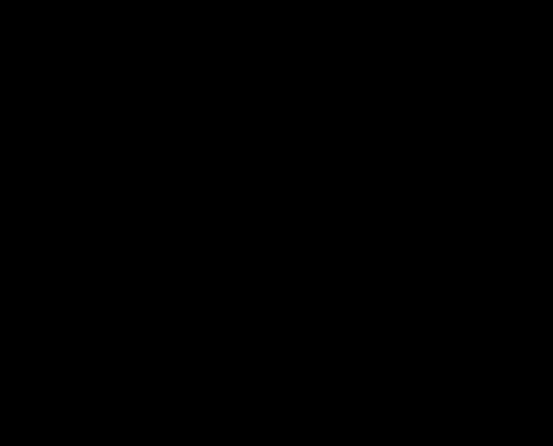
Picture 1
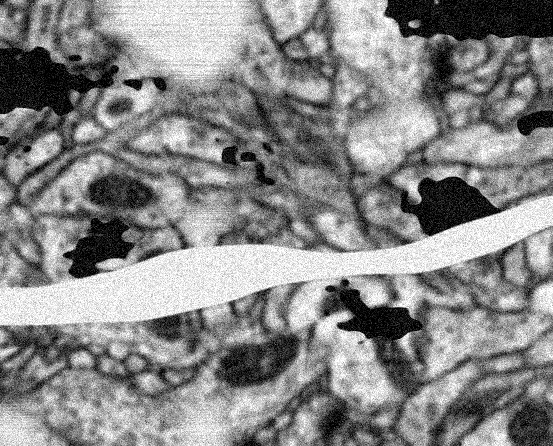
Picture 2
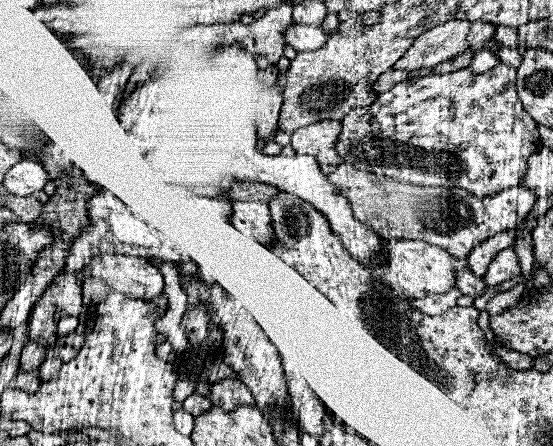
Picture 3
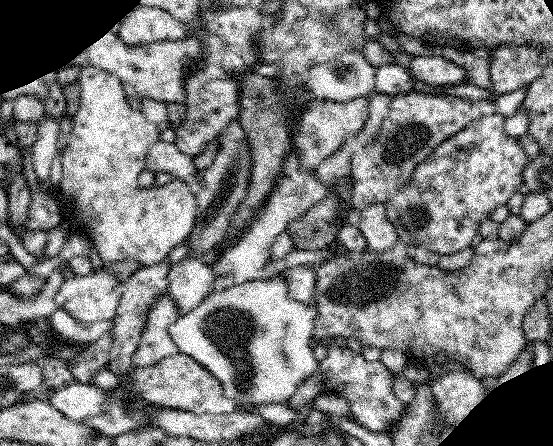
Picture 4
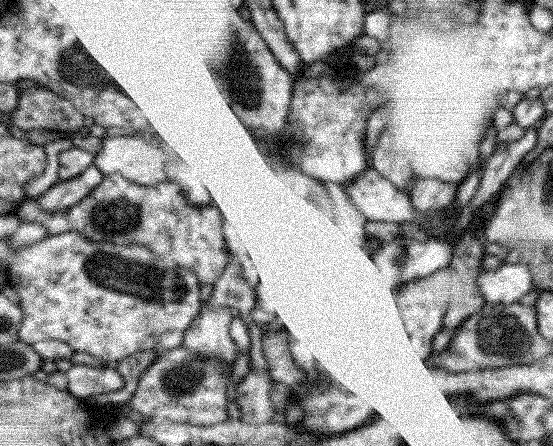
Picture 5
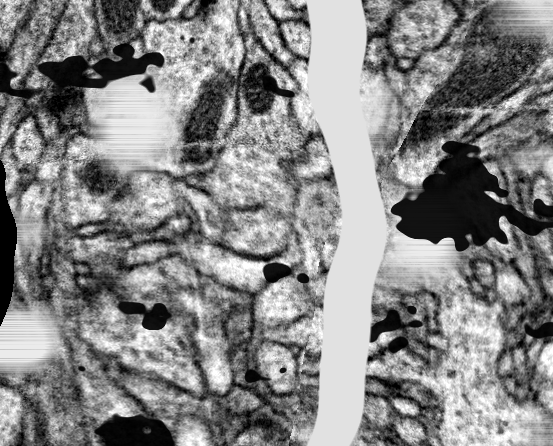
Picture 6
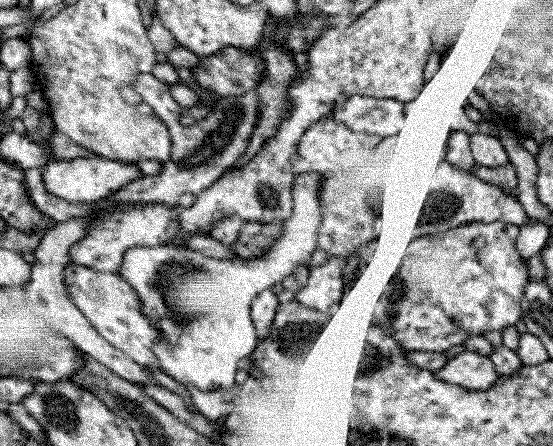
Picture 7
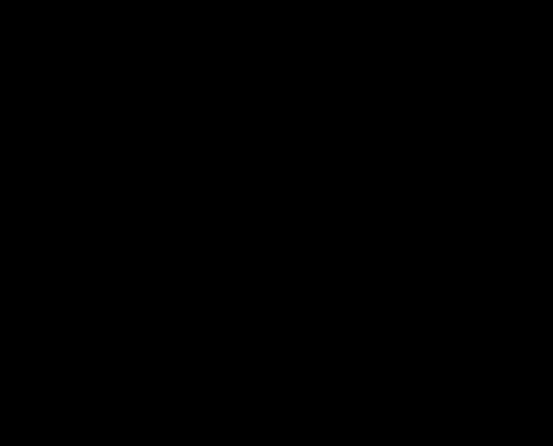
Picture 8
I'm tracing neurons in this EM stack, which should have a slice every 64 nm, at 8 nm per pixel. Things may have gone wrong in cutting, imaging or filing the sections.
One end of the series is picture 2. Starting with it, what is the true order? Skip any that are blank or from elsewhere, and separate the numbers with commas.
2, 4, 7, 3, 5, 6

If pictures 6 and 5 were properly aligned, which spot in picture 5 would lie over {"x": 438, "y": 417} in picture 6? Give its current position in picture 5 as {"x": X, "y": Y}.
{"x": 503, "y": 91}

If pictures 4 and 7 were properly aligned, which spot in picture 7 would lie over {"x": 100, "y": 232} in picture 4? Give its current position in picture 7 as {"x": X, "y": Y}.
{"x": 64, "y": 103}

